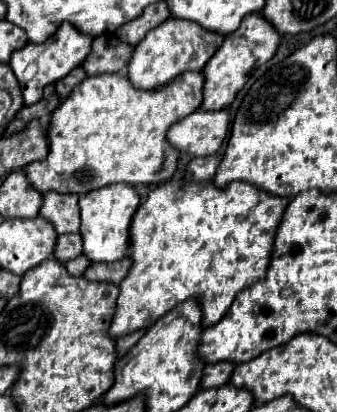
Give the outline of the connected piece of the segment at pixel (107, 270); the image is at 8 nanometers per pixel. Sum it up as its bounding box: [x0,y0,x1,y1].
[84,258,128,284]

